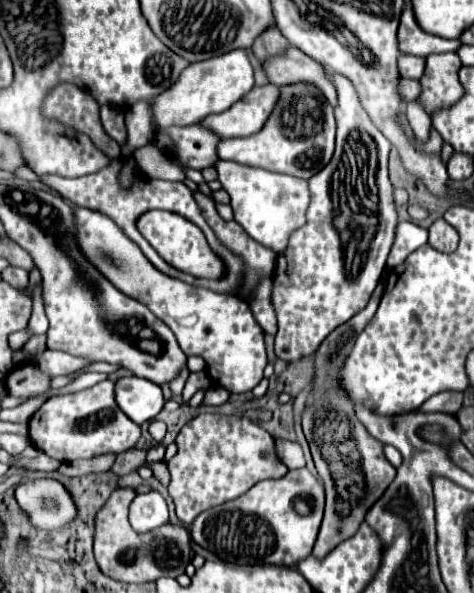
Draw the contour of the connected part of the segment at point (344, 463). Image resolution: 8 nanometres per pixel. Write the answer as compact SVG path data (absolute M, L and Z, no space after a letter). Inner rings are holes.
M379 283L377 289L373 291L369 305L361 313L357 313L353 319L349 319L347 323L333 329L315 353L313 389L311 389L309 401L301 415L303 433L309 441L313 461L319 471L319 477L325 483L325 495L327 495L325 517L323 517L319 537L313 547L315 559L323 559L341 541L353 537L359 529L359 523L365 519L365 513L371 509L371 505L383 495L383 491L395 479L395 467L385 459L385 453L383 453L385 445L381 441L375 441L375 437L367 433L365 425L357 421L355 409L351 409L351 401L335 393L335 373L343 369L343 359L347 359L347 353L351 353L359 331L375 315L381 295L383 295L383 285Z

